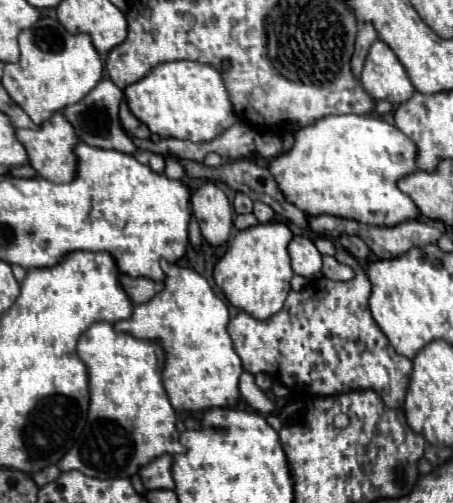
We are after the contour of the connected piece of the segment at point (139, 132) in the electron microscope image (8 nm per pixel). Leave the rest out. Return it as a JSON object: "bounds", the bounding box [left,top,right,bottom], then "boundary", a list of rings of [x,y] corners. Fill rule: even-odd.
{"bounds":[120,101,150,139],"boundary":[[[126,101],[120,103],[120,121],[122,121],[122,127],[124,131],[130,135],[130,137],[138,137],[138,139],[148,139],[150,137],[150,131],[146,125],[142,125],[128,109]]]}

